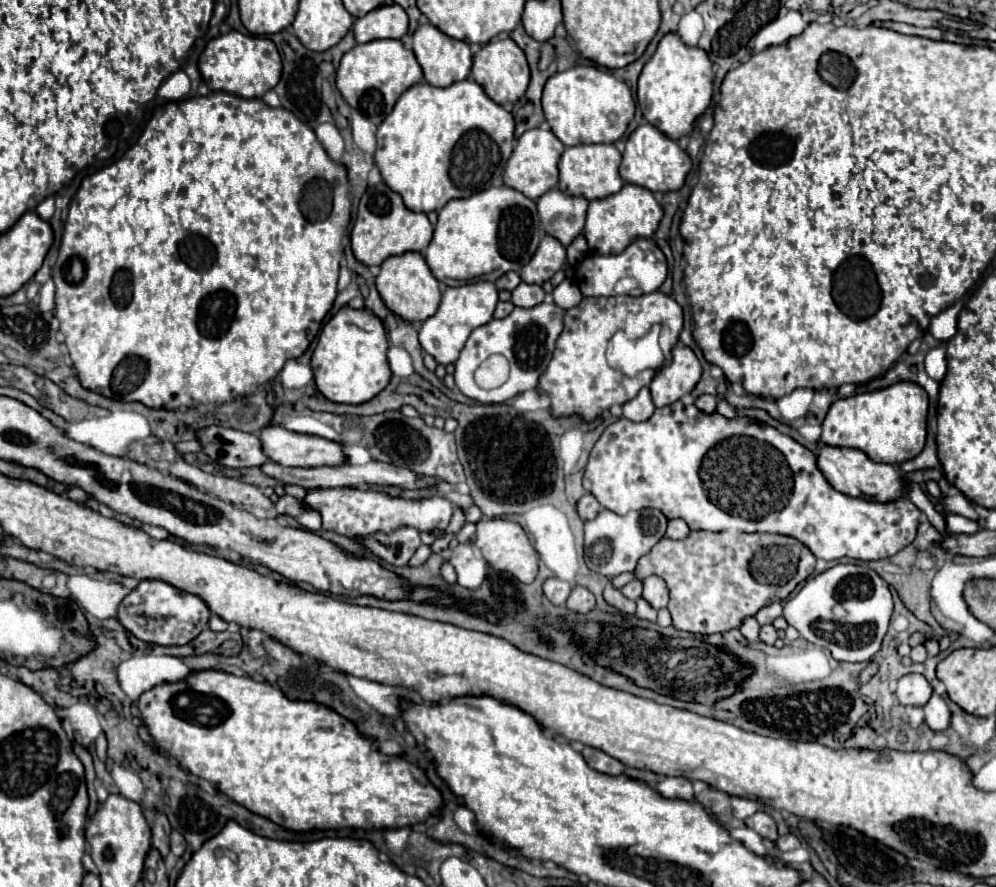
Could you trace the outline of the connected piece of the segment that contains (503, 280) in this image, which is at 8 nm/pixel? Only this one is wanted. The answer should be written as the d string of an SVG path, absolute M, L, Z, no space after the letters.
M507 272L507 274L503 274L497 282L495 282L495 286L499 288L499 290L515 290L517 286L519 286L519 282L521 282L521 278L519 278L519 274L517 272Z

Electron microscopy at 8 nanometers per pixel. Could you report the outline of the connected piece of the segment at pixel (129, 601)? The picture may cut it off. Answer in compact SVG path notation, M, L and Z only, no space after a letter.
M143 580L119 606L117 618L119 622L139 640L151 644L187 644L191 642L209 622L211 610L209 606L195 594L183 592L161 580Z

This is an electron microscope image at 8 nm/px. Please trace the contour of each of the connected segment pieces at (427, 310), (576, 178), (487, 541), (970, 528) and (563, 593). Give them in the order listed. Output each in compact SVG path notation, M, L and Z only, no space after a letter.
M405 252L403 256L391 256L381 264L381 272L377 276L377 290L381 300L393 314L405 318L405 322L421 324L433 310L437 310L437 302L441 302L441 286L437 278L431 274L425 258L417 252Z
M579 144L565 148L559 160L559 190L569 196L583 196L587 200L607 198L609 194L617 194L625 184L619 176L621 154L613 144Z
M493 518L493 520L481 520L477 522L477 532L475 532L475 546L481 550L483 558L489 562L491 568L499 570L499 572L507 572L513 574L517 580L529 584L535 580L537 576L537 552L531 546L531 542L527 540L523 528L511 520L501 520L501 518Z
M935 501L934 504L936 510L945 516L945 521L947 522L947 535L958 533L973 534L979 531L980 527L976 521L969 520L957 514L947 513L938 501Z
M547 578L543 582L543 592L549 598L549 602L553 602L553 606L563 606L565 600L569 598L571 590L573 590L573 586L559 578Z

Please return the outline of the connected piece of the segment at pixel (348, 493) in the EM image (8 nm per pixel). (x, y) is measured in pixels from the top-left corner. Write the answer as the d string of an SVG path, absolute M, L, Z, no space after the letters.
M343 486L343 488L309 490L305 496L305 504L321 512L325 530L333 530L349 538L353 538L355 534L367 536L377 530L393 532L399 526L411 526L411 528L417 528L419 532L425 532L425 530L435 532L435 530L445 530L451 522L451 502L441 496L413 502L403 498L391 498L383 492L359 492Z

